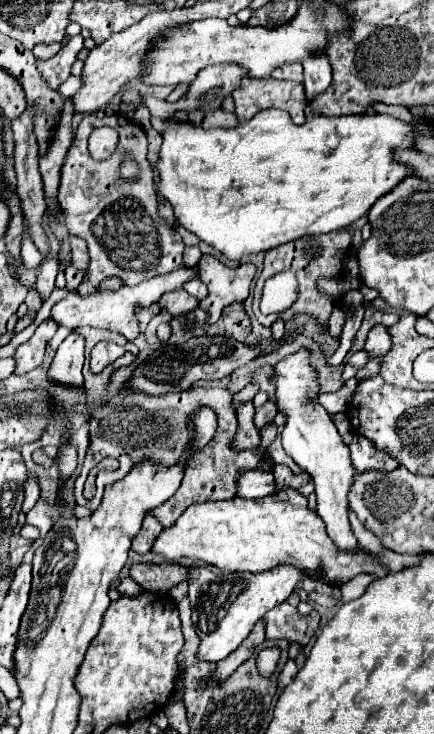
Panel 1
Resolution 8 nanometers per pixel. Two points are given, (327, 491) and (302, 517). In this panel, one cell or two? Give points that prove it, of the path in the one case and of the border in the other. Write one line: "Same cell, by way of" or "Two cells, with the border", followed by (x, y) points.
Two cells, with the border (317, 511), (320, 519), (325, 523), (329, 538), (339, 548), (355, 549), (358, 546)

